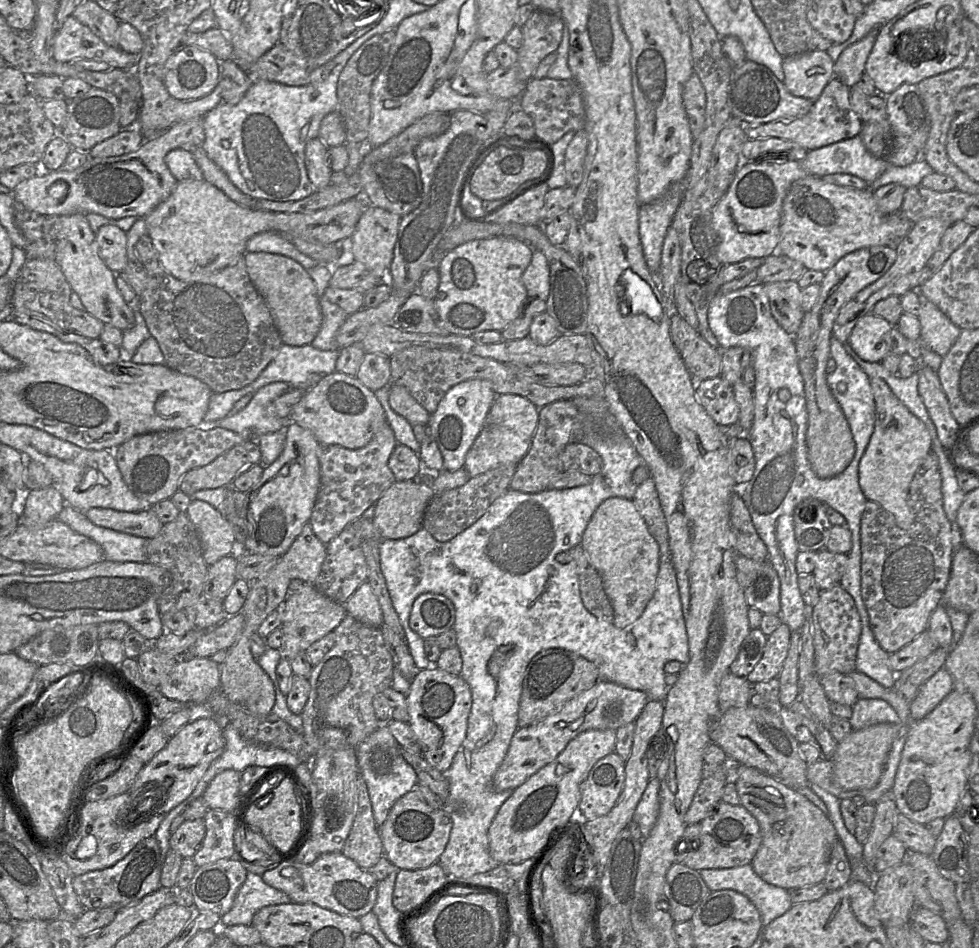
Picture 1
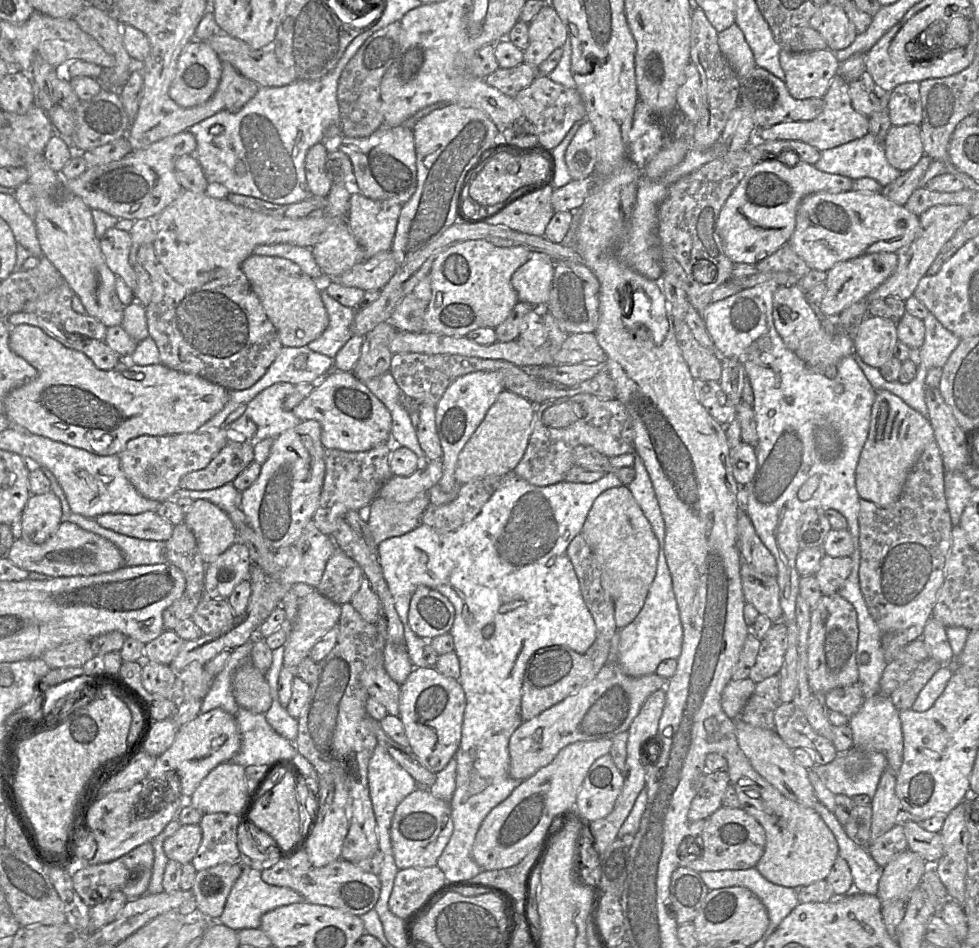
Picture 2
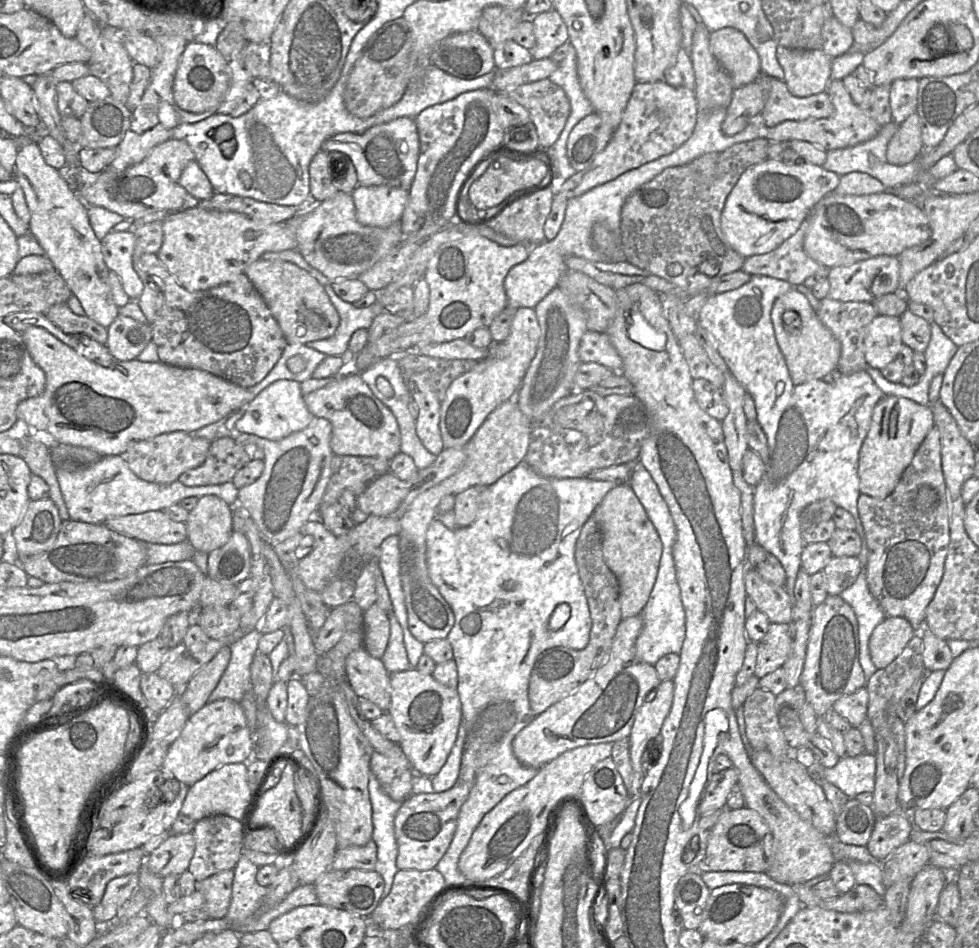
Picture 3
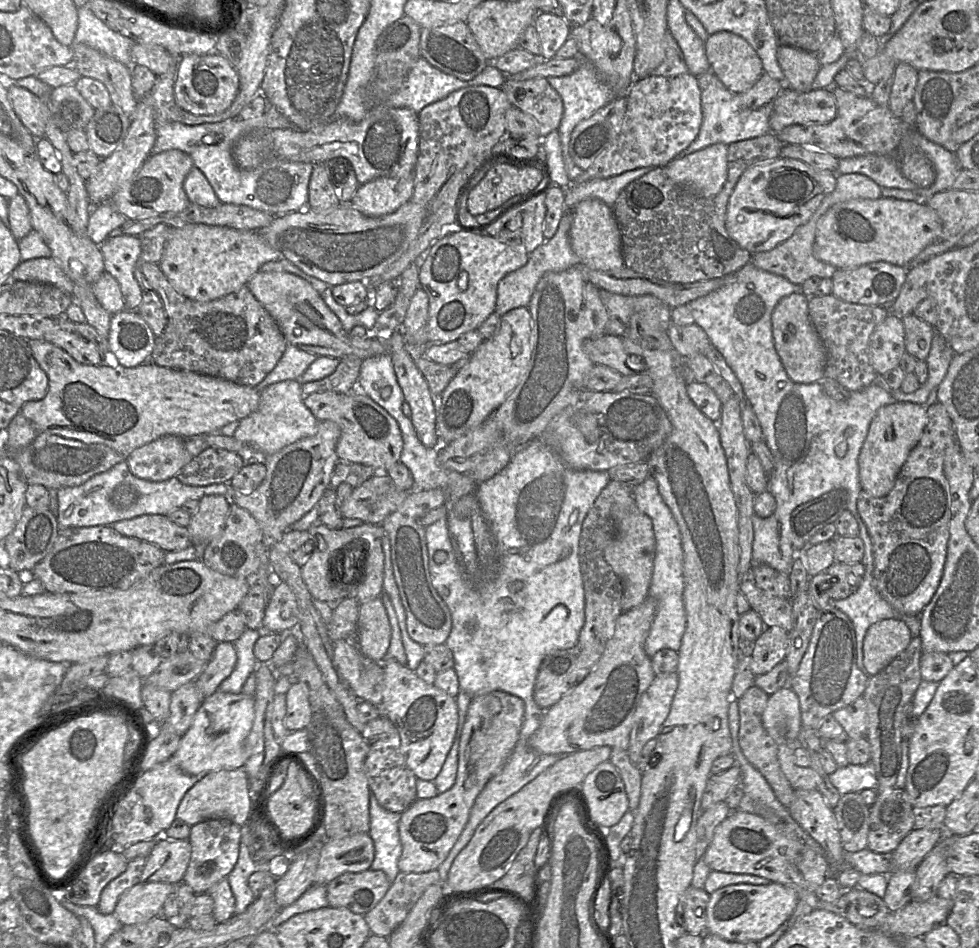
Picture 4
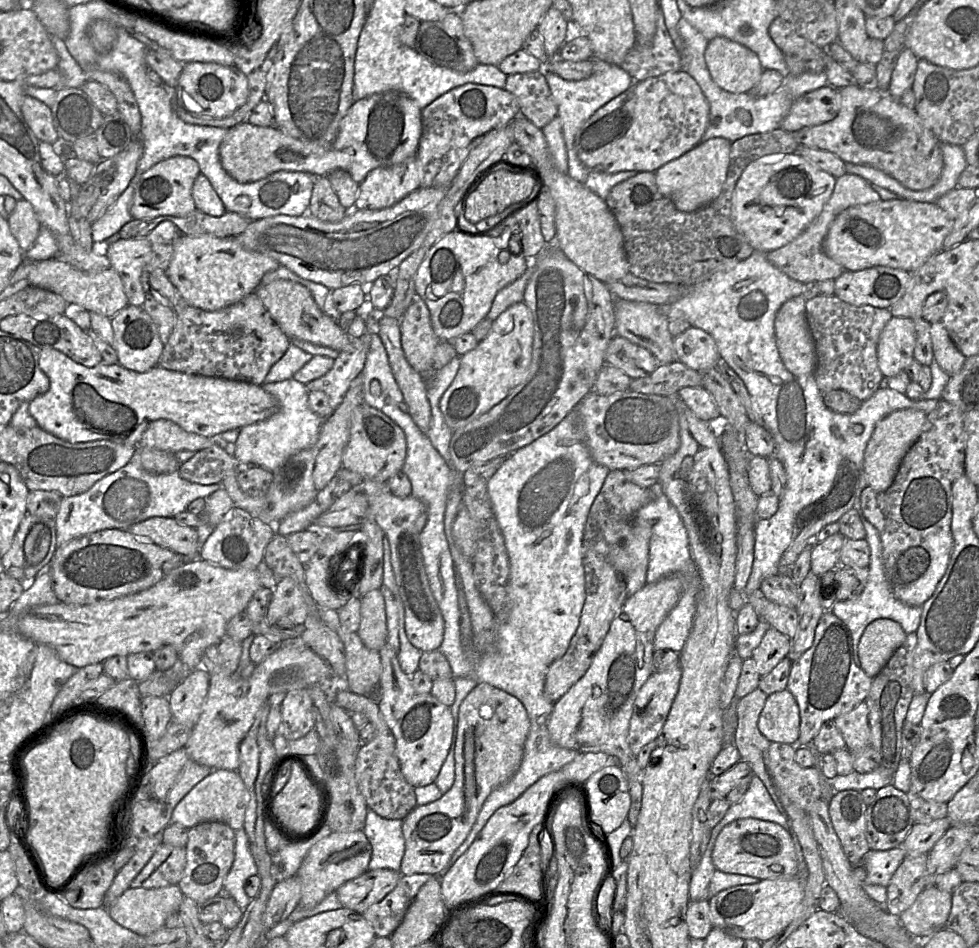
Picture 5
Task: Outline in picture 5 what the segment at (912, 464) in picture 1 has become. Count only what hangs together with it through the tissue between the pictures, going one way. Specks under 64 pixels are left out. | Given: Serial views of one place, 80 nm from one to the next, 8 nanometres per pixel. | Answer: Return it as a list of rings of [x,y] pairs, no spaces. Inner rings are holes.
[[[907,408],[892,412],[876,424],[864,454],[868,486],[877,492],[884,492],[892,485],[901,461],[921,435],[926,418],[927,414],[923,411]]]

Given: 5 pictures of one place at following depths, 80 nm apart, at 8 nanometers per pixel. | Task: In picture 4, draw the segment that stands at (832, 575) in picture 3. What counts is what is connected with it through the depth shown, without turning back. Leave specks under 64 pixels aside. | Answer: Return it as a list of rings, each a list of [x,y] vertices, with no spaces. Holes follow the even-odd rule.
[[[834,562],[826,571],[832,577],[831,598],[835,601],[845,599],[858,590],[864,578],[865,566],[862,562]]]

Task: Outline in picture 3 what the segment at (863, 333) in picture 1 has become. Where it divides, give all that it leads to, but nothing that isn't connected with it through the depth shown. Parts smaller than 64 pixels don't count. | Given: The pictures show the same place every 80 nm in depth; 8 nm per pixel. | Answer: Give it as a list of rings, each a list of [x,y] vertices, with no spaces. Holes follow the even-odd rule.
[[[876,316],[864,336],[864,353],[868,366],[883,369],[897,358],[902,345],[900,318]]]

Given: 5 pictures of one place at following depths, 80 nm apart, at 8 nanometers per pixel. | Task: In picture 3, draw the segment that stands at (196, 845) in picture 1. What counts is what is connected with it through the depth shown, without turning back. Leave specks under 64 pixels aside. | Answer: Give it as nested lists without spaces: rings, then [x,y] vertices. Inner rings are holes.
[[[192,833],[171,835],[146,857],[146,865],[153,874],[162,878],[169,875],[180,876],[188,870],[194,850]]]

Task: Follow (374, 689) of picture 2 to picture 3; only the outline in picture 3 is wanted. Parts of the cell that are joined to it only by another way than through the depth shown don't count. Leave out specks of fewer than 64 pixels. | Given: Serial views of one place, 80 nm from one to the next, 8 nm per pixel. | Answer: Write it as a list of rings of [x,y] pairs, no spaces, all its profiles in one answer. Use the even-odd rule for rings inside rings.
[[[364,648],[355,650],[346,659],[346,675],[359,698],[365,698],[388,712],[391,705],[390,673],[382,659],[370,656]]]

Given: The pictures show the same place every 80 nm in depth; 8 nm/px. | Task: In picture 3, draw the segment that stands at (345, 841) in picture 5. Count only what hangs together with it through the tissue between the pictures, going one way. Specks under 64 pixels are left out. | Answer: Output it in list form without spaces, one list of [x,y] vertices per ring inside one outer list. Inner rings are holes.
[[[373,840],[364,846],[337,849],[331,870],[359,869],[374,871],[377,863],[377,846]]]

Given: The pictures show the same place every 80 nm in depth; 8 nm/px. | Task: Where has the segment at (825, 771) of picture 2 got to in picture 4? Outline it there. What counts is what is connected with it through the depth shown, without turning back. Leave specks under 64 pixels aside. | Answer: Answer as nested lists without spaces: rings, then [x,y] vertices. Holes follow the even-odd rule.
[[[870,761],[863,765],[848,764],[838,767],[829,775],[831,783],[843,795],[850,792],[860,793],[862,790],[878,790],[879,783],[876,777],[876,769]]]

